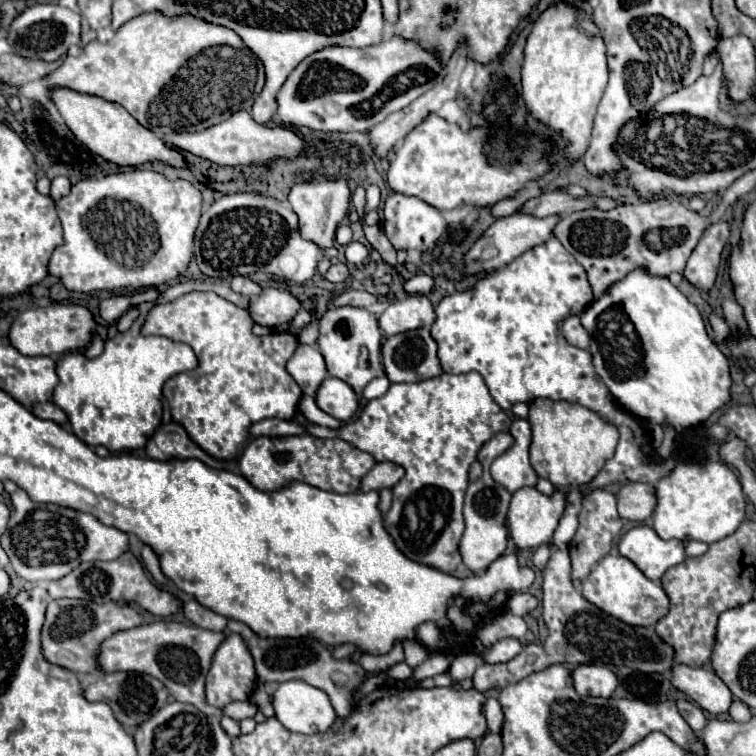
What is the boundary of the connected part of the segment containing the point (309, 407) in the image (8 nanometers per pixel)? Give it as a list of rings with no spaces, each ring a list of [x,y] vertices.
[[[302,395],[298,409],[304,413],[304,417],[306,417],[310,423],[324,425],[324,427],[330,427],[330,429],[338,429],[338,427],[340,427],[340,421],[334,419],[334,417],[330,417],[330,415],[326,415],[324,411],[320,411],[318,405],[314,403],[314,399],[308,397],[308,395]]]

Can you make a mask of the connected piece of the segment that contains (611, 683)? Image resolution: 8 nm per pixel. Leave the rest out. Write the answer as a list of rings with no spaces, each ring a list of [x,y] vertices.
[[[578,665],[572,671],[574,687],[580,695],[610,697],[618,685],[616,675],[602,665]]]

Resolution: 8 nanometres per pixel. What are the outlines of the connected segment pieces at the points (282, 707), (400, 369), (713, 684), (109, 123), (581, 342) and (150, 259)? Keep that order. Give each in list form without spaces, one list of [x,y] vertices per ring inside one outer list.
[[[304,681],[280,683],[274,691],[274,711],[286,729],[304,735],[330,731],[336,723],[328,695]]]
[[[428,327],[392,335],[382,345],[382,363],[392,383],[420,383],[442,375],[436,341]]]
[[[676,665],[670,675],[674,687],[684,691],[710,715],[724,715],[730,711],[734,695],[712,669],[692,669],[688,665]]]
[[[50,89],[50,101],[56,105],[60,115],[64,117],[70,131],[96,155],[100,155],[106,161],[112,161],[120,167],[134,167],[144,165],[152,161],[162,161],[170,167],[188,167],[186,157],[174,149],[168,147],[160,137],[156,137],[150,129],[142,127],[122,105],[104,101],[94,95],[76,93],[70,89]]]
[[[570,315],[564,325],[562,325],[562,333],[566,337],[566,341],[574,347],[580,347],[580,349],[588,349],[588,343],[590,343],[590,335],[586,333],[586,329],[582,327],[580,323],[580,317],[578,315]]]
[[[124,171],[106,175],[102,179],[84,179],[72,185],[70,195],[56,203],[58,219],[64,229],[64,243],[54,249],[48,271],[56,275],[66,289],[90,291],[116,291],[116,289],[142,289],[158,287],[180,277],[192,259],[192,241],[198,227],[202,207],[200,191],[188,181],[168,181],[156,171]]]

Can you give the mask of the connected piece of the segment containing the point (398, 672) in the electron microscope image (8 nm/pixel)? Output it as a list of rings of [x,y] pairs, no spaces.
[[[398,663],[392,669],[388,669],[388,677],[396,681],[406,681],[410,675],[412,675],[412,669],[406,663]]]

